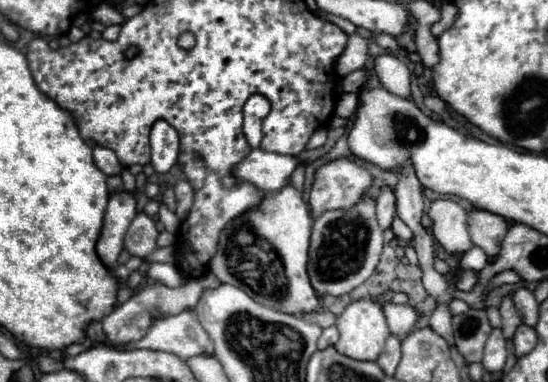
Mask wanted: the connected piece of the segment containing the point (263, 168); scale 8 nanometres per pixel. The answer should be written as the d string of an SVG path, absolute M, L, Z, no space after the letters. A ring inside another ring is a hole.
M254 148L242 162L232 168L232 174L240 182L248 182L264 192L274 192L290 182L290 174L300 162L294 156L266 152Z

